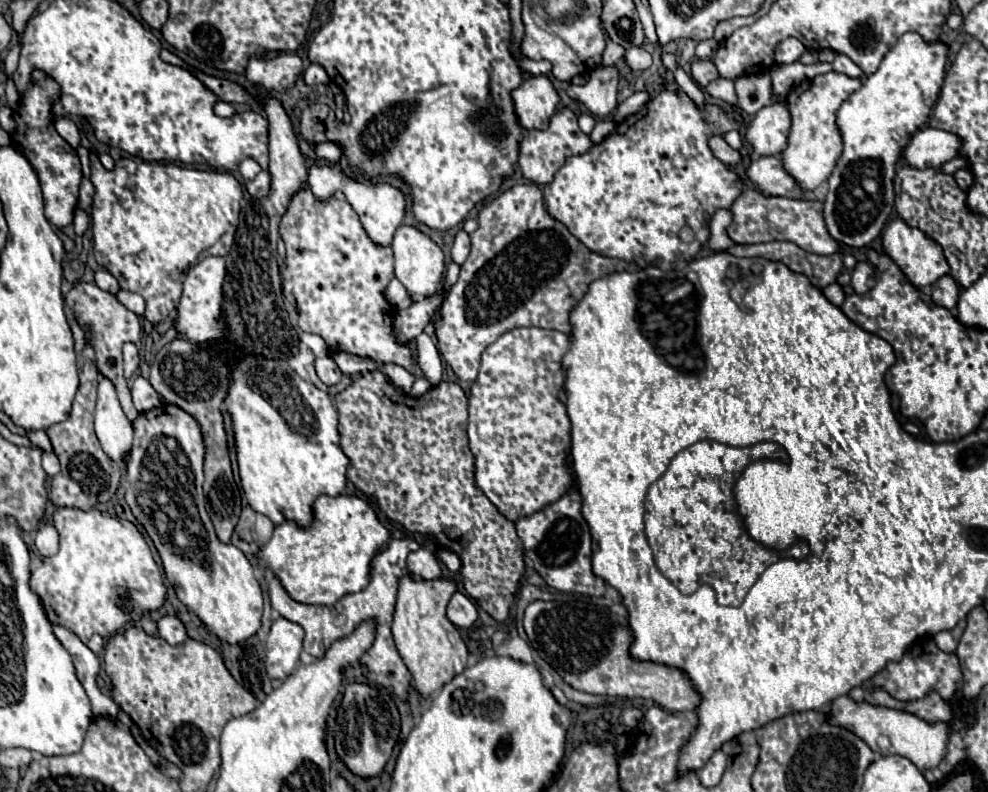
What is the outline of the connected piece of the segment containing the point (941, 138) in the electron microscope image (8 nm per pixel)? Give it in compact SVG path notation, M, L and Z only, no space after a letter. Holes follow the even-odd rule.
M927 126L911 136L911 144L903 148L903 158L913 168L937 168L943 162L953 160L959 154L959 146L961 140L955 134ZM917 152L923 152L923 166Z

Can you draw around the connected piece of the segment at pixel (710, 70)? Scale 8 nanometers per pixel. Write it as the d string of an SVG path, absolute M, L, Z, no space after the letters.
M695 60L691 64L691 76L693 80L697 80L701 86L707 86L709 82L713 82L715 78L719 78L719 72L715 68L715 64L711 60Z

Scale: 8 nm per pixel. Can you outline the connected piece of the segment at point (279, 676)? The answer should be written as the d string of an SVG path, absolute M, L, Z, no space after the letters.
M277 618L265 642L265 668L271 680L285 680L299 664L303 628L287 618Z

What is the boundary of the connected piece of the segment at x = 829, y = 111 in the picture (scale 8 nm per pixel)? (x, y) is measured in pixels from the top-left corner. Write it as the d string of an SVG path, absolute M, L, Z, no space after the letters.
M827 72L823 76L815 76L813 80L801 82L789 92L785 102L791 112L793 126L781 158L785 170L797 180L803 190L815 190L821 182L827 180L827 176L835 168L839 152L843 152L843 140L835 124L835 112L847 100L847 96L851 96L851 92L859 90L859 84L859 78L851 78L841 72Z

